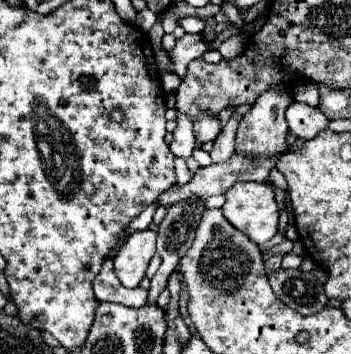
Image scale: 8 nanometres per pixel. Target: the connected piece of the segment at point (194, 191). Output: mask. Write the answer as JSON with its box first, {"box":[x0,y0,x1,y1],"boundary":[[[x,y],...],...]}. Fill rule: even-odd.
{"box":[157,155,273,207],"boundary":[[[235,155],[231,161],[223,165],[199,167],[193,179],[185,185],[175,183],[171,189],[159,195],[157,205],[173,207],[179,201],[187,199],[205,199],[211,195],[221,195],[231,189],[237,181],[257,181],[265,183],[269,179],[269,171],[273,169],[271,161],[263,161],[263,165],[255,165],[255,161],[247,161],[247,157]]]}

